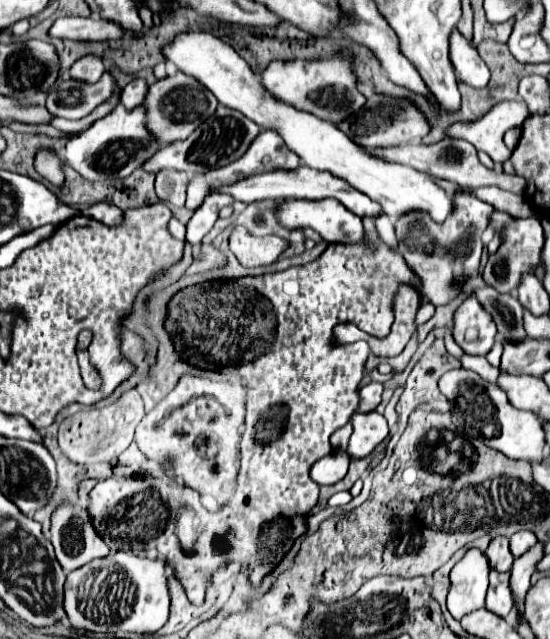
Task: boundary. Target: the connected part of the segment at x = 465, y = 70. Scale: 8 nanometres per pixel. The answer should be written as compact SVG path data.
M458 29L450 33L450 61L464 83L476 89L486 87L486 81L490 79L490 71L482 61L482 57L478 55L478 51L472 47L472 43L466 41Z

